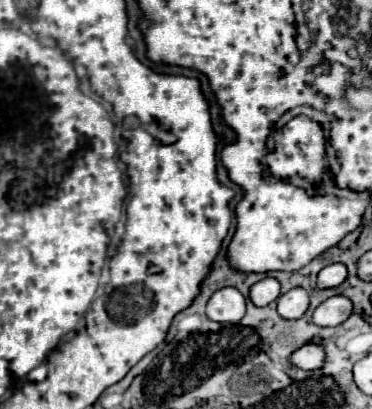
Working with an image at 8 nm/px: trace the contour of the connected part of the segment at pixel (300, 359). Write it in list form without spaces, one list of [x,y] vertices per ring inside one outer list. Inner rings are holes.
[[[308,342],[304,346],[300,346],[292,356],[290,362],[300,368],[300,370],[316,370],[322,368],[326,360],[326,352],[324,352],[324,344],[320,342]]]

